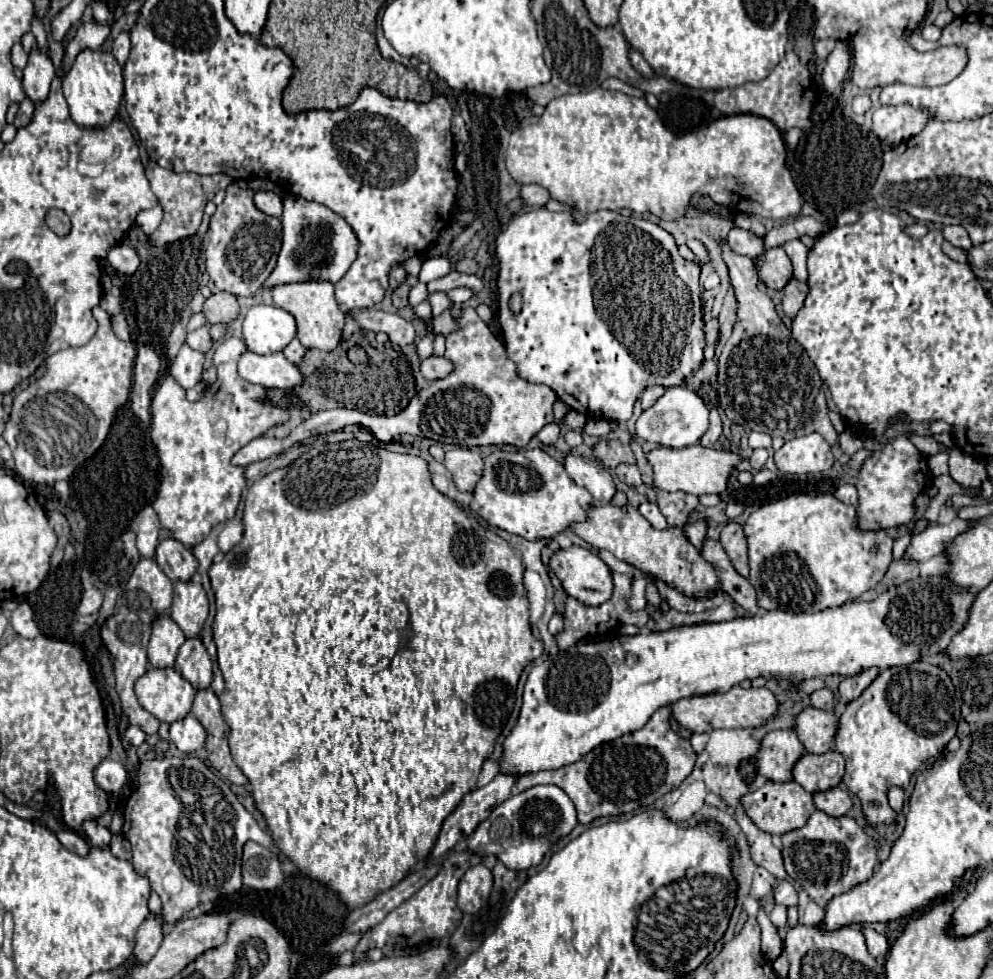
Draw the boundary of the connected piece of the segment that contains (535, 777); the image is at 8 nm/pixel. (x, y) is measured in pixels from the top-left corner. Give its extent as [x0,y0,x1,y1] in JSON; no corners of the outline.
[516,706,696,824]

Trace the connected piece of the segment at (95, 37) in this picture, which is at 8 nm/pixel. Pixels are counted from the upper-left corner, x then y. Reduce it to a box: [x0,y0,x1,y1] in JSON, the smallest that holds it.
[64,22,112,70]

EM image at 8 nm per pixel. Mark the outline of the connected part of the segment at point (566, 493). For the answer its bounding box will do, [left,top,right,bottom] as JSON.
[470,450,596,542]

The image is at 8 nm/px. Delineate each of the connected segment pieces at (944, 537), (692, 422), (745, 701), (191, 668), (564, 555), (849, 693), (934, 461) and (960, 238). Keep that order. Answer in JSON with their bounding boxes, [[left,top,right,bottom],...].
[[904,518,976,562],[636,388,708,448],[674,686,778,732],[176,638,212,690],[550,546,614,606],[838,668,880,706],[928,446,948,476],[942,226,972,250]]

